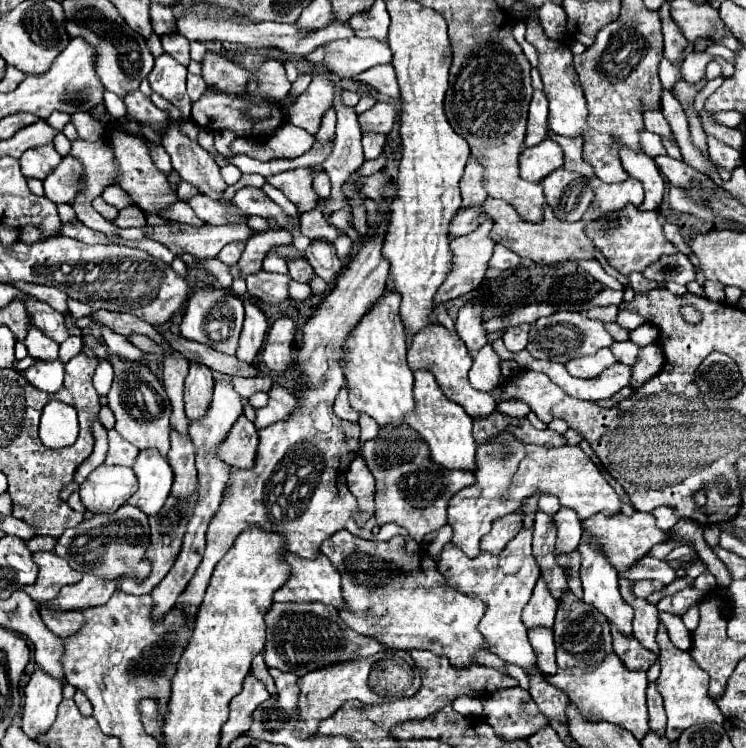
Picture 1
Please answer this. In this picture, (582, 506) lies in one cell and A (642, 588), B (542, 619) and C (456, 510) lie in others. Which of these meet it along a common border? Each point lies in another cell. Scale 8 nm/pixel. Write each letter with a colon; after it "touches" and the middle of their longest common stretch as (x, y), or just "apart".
A: apart
B: apart
C: touches (513, 477)

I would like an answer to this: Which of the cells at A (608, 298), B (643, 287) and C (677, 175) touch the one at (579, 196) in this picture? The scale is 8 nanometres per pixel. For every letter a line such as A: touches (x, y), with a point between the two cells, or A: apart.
A: apart
B: apart
C: apart

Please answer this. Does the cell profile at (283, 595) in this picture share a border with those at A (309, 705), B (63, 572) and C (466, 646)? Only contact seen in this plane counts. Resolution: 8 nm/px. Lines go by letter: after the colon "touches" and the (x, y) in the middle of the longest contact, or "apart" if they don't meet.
A: apart
B: apart
C: touches (340, 579)

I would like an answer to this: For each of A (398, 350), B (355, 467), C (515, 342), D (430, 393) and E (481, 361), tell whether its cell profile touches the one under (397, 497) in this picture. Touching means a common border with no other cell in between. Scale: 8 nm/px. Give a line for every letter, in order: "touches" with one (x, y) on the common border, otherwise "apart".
A: touches (392, 426)
B: touches (373, 478)
C: apart
D: touches (429, 452)
E: apart

